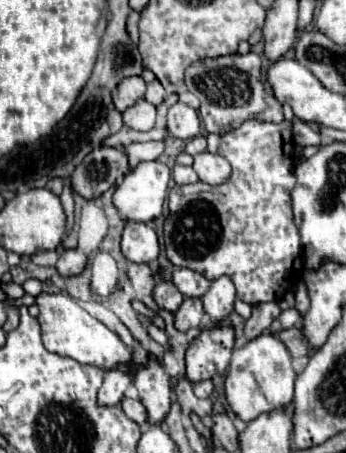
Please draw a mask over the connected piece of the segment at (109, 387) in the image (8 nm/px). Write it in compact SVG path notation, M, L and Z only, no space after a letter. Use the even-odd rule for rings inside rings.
M120 365L116 369L106 371L104 383L102 383L100 391L98 391L98 399L100 399L100 403L104 403L104 407L114 407L114 405L120 403L128 383L132 381L134 367L136 365Z

